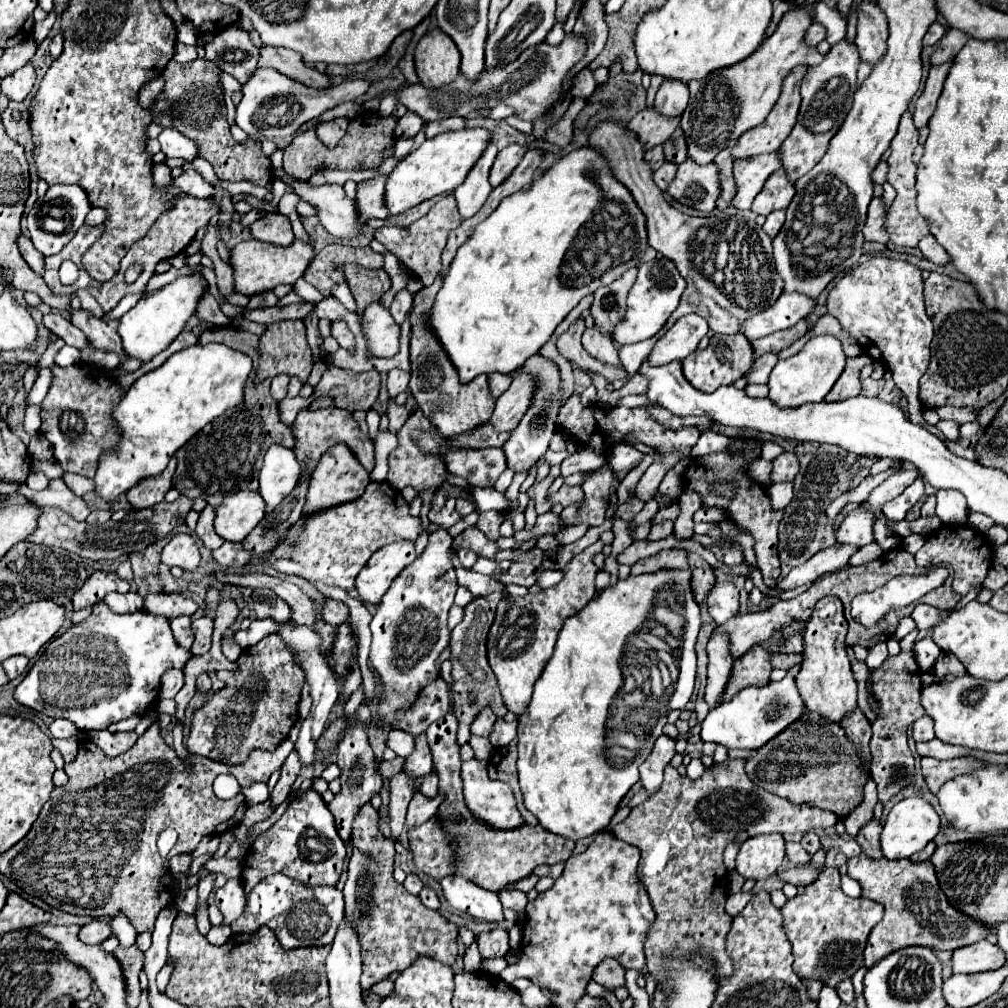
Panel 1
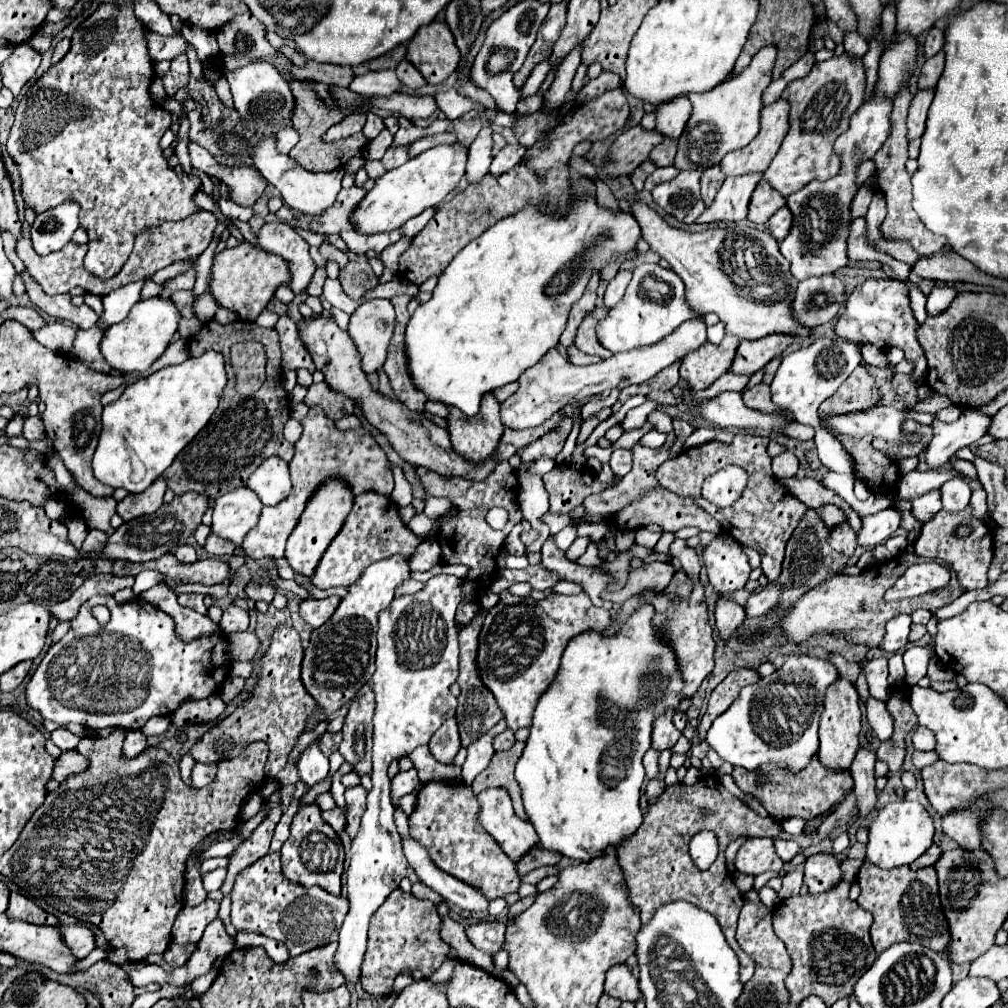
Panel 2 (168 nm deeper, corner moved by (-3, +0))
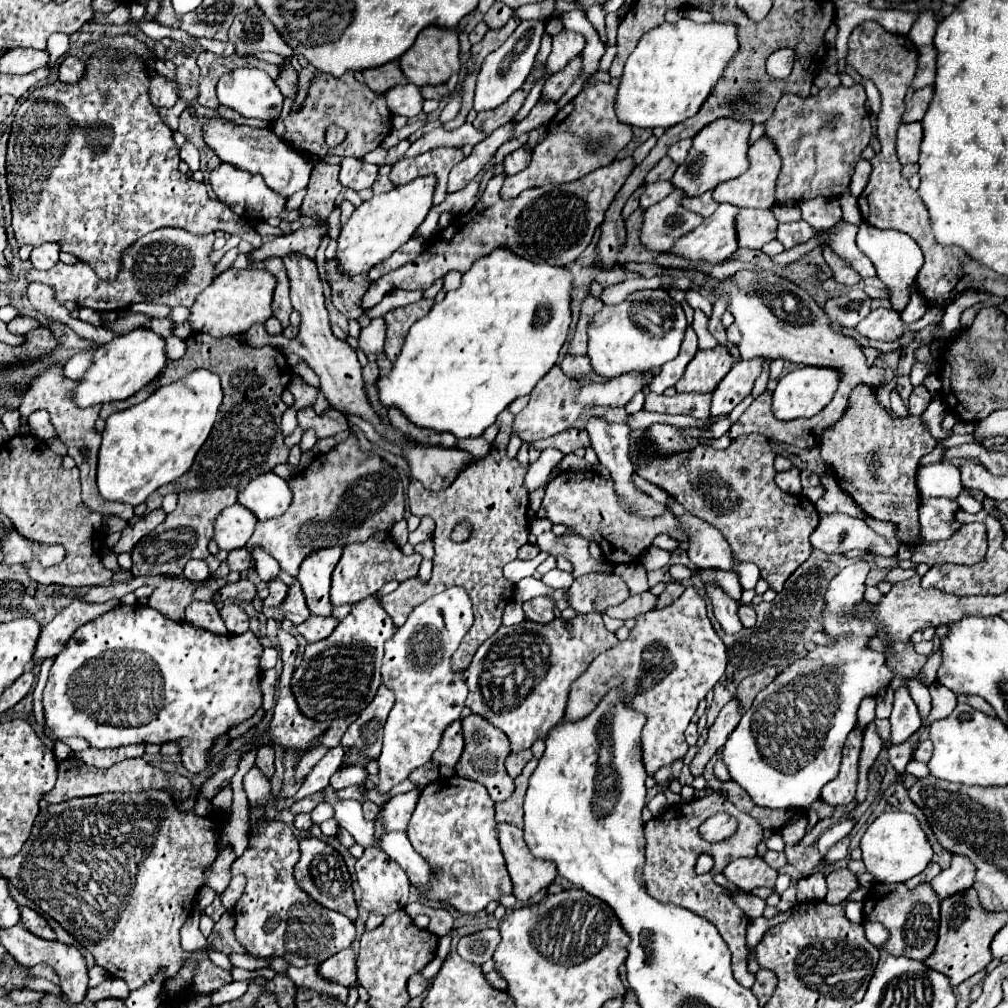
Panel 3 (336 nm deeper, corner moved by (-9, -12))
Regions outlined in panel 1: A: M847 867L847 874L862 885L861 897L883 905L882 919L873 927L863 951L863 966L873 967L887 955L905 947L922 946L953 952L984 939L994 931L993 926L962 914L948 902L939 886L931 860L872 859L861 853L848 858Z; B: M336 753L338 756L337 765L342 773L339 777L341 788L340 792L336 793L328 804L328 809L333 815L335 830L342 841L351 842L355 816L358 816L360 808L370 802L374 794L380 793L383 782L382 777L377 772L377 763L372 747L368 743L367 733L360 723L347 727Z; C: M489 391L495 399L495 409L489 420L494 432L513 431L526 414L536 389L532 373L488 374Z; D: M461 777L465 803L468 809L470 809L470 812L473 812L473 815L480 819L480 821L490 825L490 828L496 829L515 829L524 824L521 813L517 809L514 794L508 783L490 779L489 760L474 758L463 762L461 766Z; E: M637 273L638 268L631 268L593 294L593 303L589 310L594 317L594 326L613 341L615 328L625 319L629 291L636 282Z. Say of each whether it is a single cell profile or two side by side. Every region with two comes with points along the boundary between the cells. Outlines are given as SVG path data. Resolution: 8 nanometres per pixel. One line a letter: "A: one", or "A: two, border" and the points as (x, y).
A: one
B: one
C: two, border (512, 375), (507, 389), (495, 399)
D: one
E: one

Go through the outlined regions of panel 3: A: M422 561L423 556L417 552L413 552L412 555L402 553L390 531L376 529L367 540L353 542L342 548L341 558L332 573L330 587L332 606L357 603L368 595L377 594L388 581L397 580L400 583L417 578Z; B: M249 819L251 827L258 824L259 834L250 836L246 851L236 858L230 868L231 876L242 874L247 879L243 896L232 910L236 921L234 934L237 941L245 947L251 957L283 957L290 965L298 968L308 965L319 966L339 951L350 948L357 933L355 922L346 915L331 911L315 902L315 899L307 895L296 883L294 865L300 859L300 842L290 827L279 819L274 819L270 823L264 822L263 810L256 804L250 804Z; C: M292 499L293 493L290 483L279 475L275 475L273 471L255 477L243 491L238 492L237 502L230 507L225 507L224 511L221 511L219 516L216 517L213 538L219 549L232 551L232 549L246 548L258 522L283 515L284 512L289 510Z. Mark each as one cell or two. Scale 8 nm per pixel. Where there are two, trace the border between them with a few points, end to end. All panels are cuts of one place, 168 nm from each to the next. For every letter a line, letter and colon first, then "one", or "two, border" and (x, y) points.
A: one
B: one
C: two, border (237, 502), (246, 506), (258, 521)

